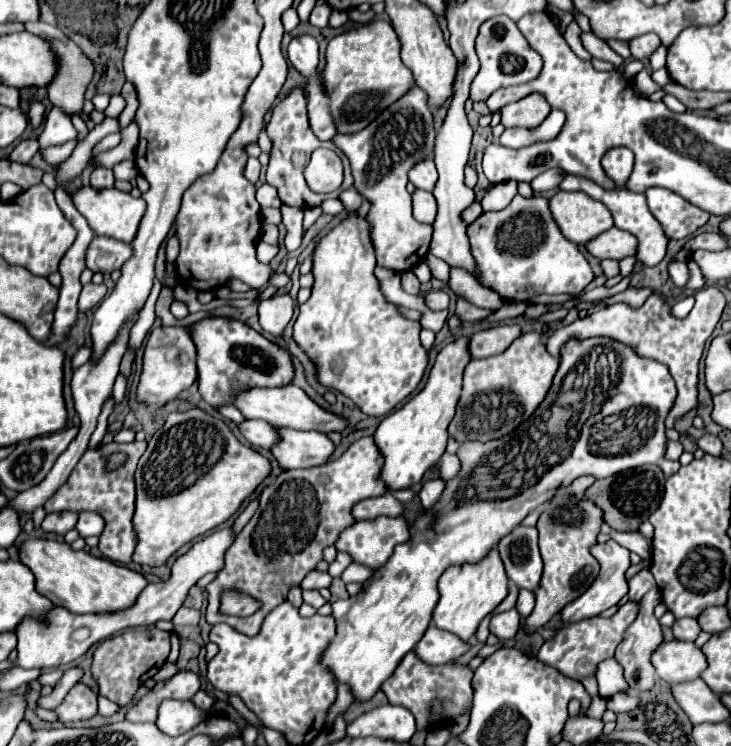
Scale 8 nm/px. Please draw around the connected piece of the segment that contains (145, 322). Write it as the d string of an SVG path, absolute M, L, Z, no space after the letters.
M158 282L158 290L156 290L156 292L154 292L154 290L150 292L150 296L148 296L148 300L146 300L146 304L144 304L140 316L138 316L138 320L136 320L134 326L130 328L130 338L128 338L128 346L126 346L126 348L128 348L128 350L134 350L134 354L138 352L142 340L146 338L146 334L150 332L150 328L152 328L152 324L154 324L154 320L156 320L154 306L156 306L156 300L158 300L158 296L160 296L160 290L162 290L162 286L160 286L160 282Z

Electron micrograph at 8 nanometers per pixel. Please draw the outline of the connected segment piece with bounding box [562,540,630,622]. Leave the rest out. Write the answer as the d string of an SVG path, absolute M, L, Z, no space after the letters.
M608 540L604 544L594 544L590 548L594 558L606 558L606 564L600 562L600 574L598 578L592 582L592 586L574 602L570 602L564 610L562 610L562 620L564 622L578 622L578 620L586 620L592 616L598 616L602 610L608 610L612 606L616 606L626 594L628 594L628 580L626 580L626 570L630 568L630 550L626 550L624 546L616 544L614 540Z

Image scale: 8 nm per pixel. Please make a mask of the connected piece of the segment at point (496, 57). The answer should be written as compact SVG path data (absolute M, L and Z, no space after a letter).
M494 16L480 26L480 34L476 38L476 54L480 60L480 70L470 84L470 100L474 102L486 102L498 88L532 80L542 68L540 56L526 44L526 38L522 32L518 32L516 22L512 22L508 16Z

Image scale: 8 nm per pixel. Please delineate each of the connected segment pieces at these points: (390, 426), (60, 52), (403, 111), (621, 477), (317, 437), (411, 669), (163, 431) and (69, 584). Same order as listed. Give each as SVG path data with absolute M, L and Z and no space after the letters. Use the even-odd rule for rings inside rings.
M466 336L446 344L436 356L426 386L402 408L398 408L380 422L374 440L384 454L384 468L380 478L388 484L390 490L402 490L420 482L424 472L434 466L444 454L448 440L448 424L454 418L454 410L462 392L462 374L470 360L472 356L468 352Z
M38 20L38 22L26 22L24 28L26 28L28 32L32 32L34 36L40 36L42 40L50 42L52 52L56 54L56 70L58 70L58 72L54 74L52 82L46 86L50 102L52 102L54 106L62 108L68 116L78 114L82 120L88 120L88 114L82 112L82 106L84 106L86 88L88 88L88 84L90 84L92 76L94 76L94 62L90 62L90 60L86 58L86 54L84 54L62 30L58 30L56 26L50 26L50 24Z
M412 86L392 106L382 110L364 130L354 134L336 134L332 138L332 142L350 160L354 188L362 198L370 202L370 212L366 214L366 220L370 224L370 238L376 250L376 262L382 268L390 268L396 272L410 270L410 266L414 268L421 263L428 253L428 236L432 236L432 226L414 220L412 197L406 189L409 182L406 172L410 170L410 164L432 156L434 140L436 132L432 112L426 104L426 94L416 86ZM416 252L418 258L410 258Z
M646 464L646 466L634 468L634 470L618 472L604 480L596 480L584 492L584 498L594 502L602 510L602 514L604 514L602 518L612 530L630 532L630 530L638 530L638 526L644 520L648 520L650 512L654 512L654 508L658 508L658 504L662 500L662 492L664 492L664 482L666 482L666 478L664 478L662 470L654 464Z
M278 428L278 442L272 446L272 454L284 468L308 468L320 466L334 452L332 440L322 432L302 432L290 428Z
M408 652L402 662L398 664L398 668L394 670L394 674L390 676L390 680L386 680L382 684L382 692L388 696L390 704L400 704L404 708L408 708L418 724L418 730L428 730L428 704L434 698L440 698L442 702L446 702L446 712L444 712L444 722L450 722L452 718L456 718L458 714L466 712L472 704L472 670L468 666L456 666L456 664L444 664L444 666L430 666L422 660L418 660L418 656L414 656L414 652Z
M186 410L168 414L166 424L150 438L144 456L136 468L136 514L134 530L138 532L138 548L132 556L134 562L146 566L162 566L166 560L194 538L214 530L230 520L246 498L266 480L272 466L268 458L250 446L244 446L232 430L218 418L202 410Z
M30 538L18 546L18 554L20 562L32 570L38 594L48 598L54 606L62 606L74 614L130 608L148 584L142 574L130 568L118 566L106 558L96 558L86 550L72 550L70 544L58 540Z

